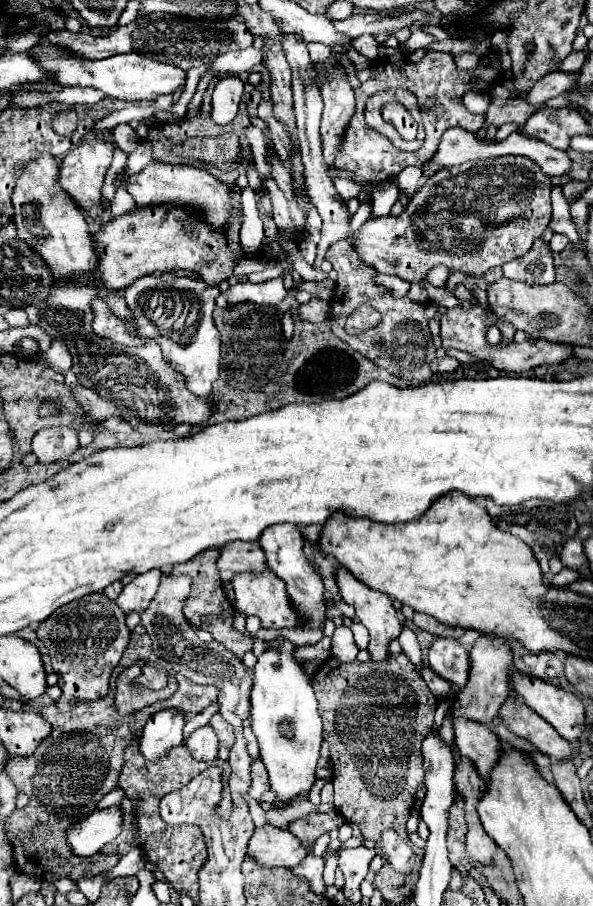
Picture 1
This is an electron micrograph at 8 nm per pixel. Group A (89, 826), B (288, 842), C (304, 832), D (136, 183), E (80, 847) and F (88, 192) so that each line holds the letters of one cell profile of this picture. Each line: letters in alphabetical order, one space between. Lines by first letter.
A E
B
C
D
F

